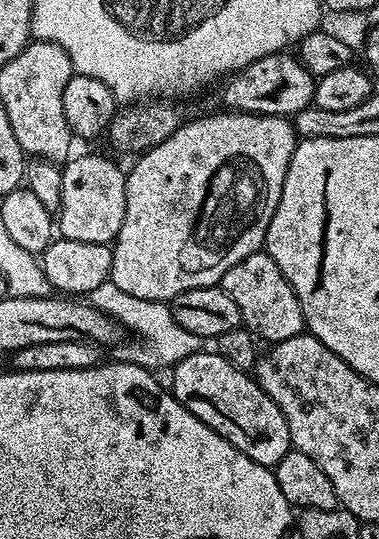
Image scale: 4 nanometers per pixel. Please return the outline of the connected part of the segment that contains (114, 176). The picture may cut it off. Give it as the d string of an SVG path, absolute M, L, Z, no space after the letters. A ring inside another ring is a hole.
M78 156L61 165L63 186L56 228L64 239L113 245L126 209L126 172L106 156ZM75 159L75 160L74 160Z

